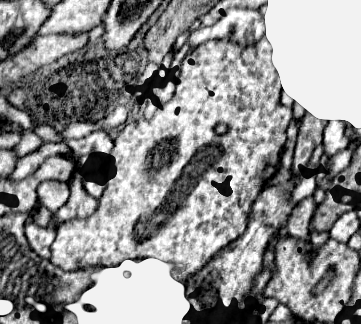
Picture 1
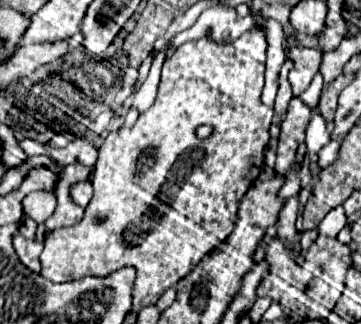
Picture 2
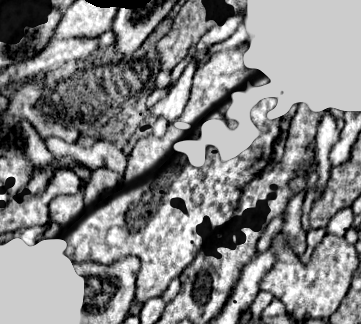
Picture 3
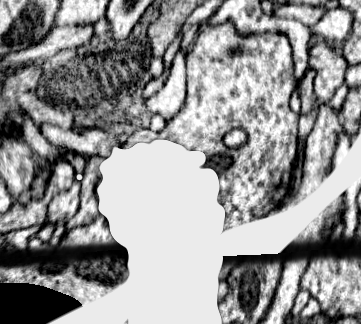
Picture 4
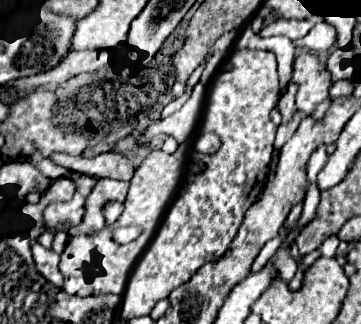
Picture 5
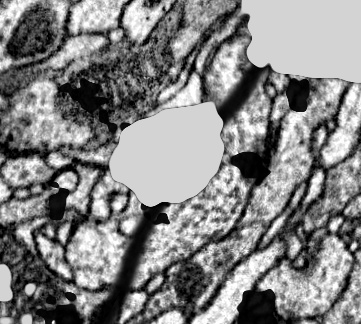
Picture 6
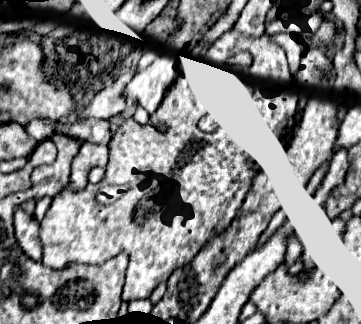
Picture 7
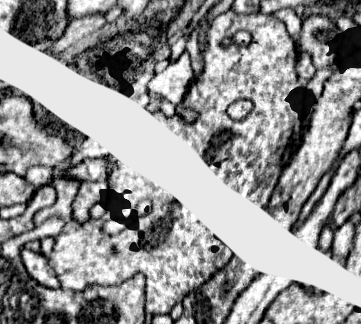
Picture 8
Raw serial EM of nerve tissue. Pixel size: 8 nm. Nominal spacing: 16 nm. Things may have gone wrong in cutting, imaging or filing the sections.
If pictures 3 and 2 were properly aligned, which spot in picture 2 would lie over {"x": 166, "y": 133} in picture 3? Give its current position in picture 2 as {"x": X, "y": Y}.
{"x": 137, "y": 126}

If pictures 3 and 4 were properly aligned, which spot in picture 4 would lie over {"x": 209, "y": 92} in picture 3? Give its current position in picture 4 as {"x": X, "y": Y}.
{"x": 204, "y": 83}

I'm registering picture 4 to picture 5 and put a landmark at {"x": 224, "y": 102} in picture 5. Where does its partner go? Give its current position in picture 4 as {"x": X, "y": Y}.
{"x": 246, "y": 92}

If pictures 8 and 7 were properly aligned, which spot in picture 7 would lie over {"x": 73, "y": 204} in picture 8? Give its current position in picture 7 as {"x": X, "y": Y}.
{"x": 73, "y": 165}

